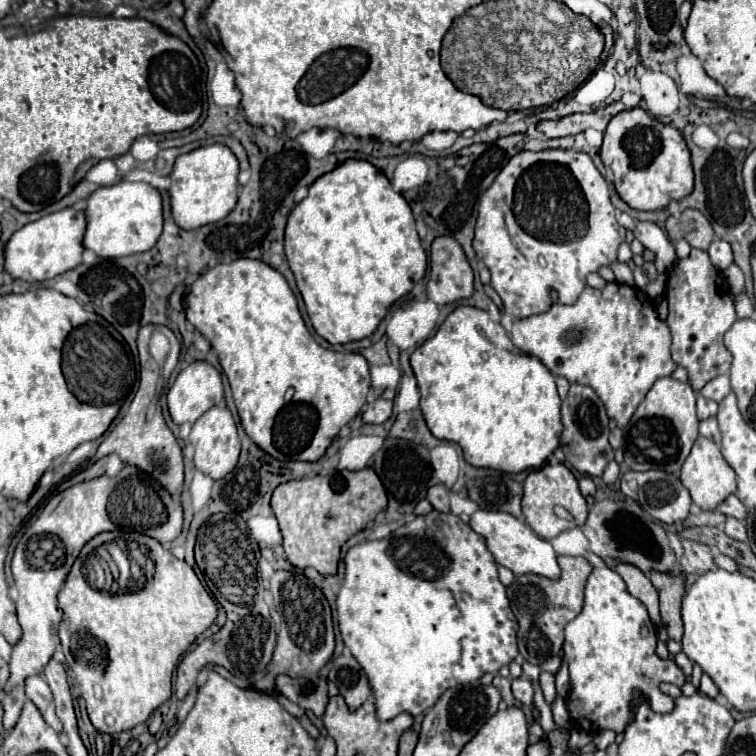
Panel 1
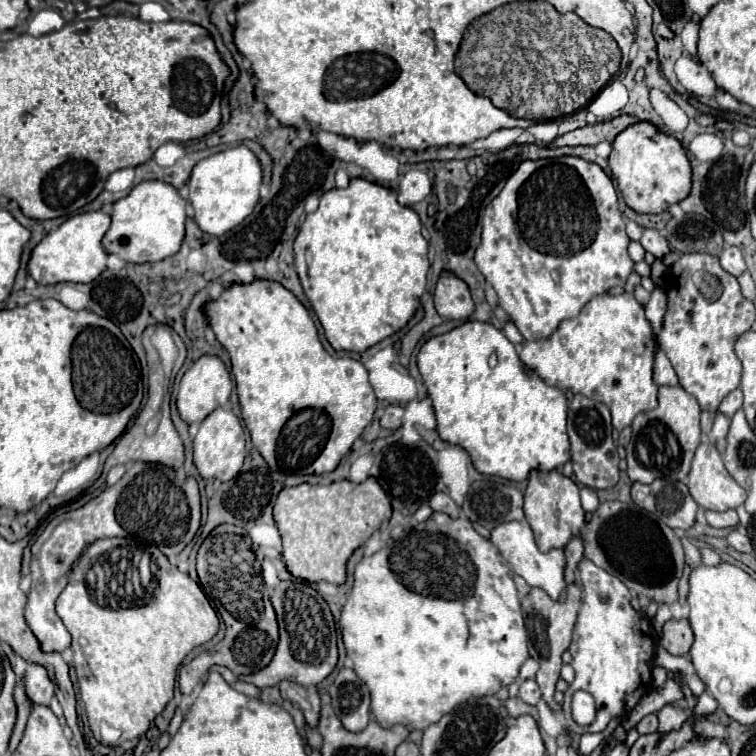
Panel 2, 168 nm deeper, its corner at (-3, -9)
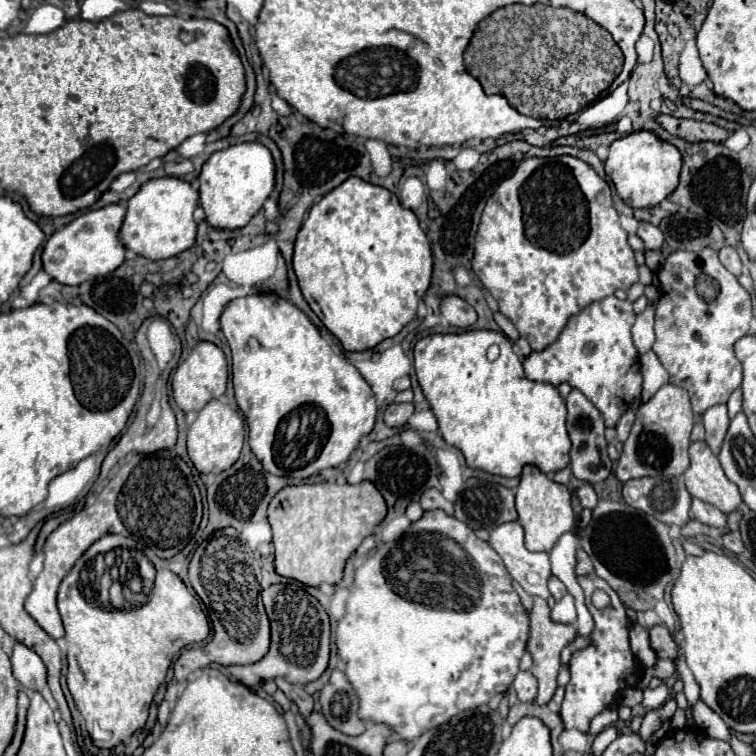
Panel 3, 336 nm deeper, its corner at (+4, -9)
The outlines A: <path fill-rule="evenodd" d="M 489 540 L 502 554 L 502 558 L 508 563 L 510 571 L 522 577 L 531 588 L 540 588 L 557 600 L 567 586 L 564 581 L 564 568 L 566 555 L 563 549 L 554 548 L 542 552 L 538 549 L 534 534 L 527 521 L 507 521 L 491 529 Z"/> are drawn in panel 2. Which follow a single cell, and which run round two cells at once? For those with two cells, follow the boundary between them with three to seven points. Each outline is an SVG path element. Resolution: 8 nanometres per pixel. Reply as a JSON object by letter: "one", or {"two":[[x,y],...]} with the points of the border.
{"A":"one"}

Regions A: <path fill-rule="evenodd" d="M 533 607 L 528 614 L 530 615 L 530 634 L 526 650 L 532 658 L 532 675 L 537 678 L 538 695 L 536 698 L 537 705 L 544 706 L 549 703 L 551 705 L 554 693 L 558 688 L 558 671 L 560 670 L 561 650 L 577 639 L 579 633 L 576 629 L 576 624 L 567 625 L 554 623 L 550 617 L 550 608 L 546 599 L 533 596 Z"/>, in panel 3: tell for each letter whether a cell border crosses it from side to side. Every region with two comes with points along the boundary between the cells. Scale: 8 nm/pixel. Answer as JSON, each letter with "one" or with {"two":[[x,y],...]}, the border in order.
{"A":"one"}

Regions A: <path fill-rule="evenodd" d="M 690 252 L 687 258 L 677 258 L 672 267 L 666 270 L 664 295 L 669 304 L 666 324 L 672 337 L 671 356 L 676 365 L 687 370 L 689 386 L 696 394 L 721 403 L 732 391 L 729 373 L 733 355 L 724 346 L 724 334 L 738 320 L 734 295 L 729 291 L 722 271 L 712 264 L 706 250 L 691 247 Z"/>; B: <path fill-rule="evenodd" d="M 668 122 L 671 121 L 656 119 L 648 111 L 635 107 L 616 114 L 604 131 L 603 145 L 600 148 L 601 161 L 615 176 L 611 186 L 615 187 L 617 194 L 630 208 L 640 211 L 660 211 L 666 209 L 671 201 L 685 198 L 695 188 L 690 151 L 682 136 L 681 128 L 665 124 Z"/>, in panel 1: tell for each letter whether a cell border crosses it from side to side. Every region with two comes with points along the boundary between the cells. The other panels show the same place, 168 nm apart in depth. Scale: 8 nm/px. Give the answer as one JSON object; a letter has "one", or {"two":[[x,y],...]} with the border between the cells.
{"A":{"two":[[728,374],[722,373],[717,375],[696,393]]},"B":"one"}

